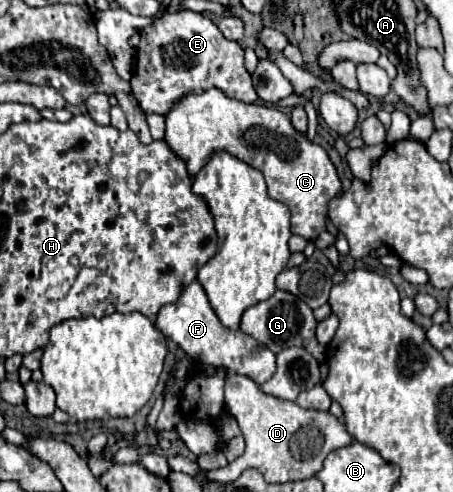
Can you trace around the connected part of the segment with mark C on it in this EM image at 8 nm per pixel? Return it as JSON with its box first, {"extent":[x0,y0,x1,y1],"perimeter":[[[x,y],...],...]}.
{"extent":[165,88,341,242],"perimeter":[[[211,88],[203,94],[189,94],[179,100],[171,114],[167,114],[165,122],[165,142],[171,152],[185,162],[189,176],[197,176],[215,152],[229,152],[241,162],[247,162],[263,172],[267,194],[289,206],[291,234],[313,242],[325,230],[327,204],[341,190],[337,170],[323,146],[297,132],[289,116],[285,116],[279,108],[267,104],[245,104]]]}

